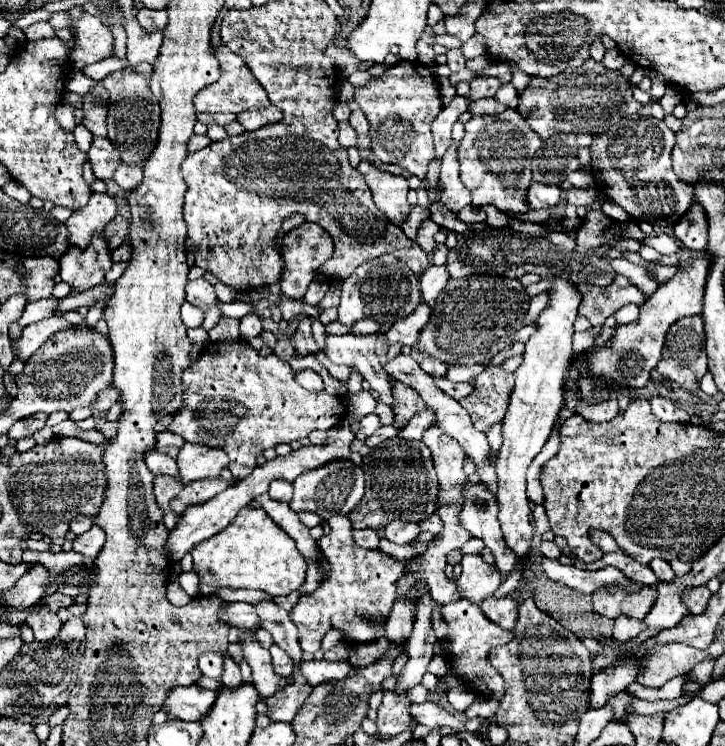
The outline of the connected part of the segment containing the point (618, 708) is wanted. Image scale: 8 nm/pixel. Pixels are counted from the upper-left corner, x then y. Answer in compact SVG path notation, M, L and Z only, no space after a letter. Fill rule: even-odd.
M618 693L618 695L614 695L614 699L610 699L610 705L614 707L614 717L618 721L628 715L626 713L626 705L628 705L630 699L632 699L632 695L628 695L628 693Z

